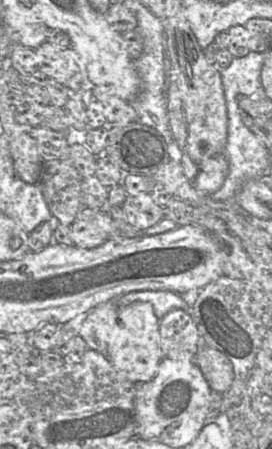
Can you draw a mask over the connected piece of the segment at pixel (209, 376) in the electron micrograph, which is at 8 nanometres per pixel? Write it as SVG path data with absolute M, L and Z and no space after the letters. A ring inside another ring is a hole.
M206 345L200 346L194 363L198 366L213 392L226 393L234 379L233 366L222 352Z

